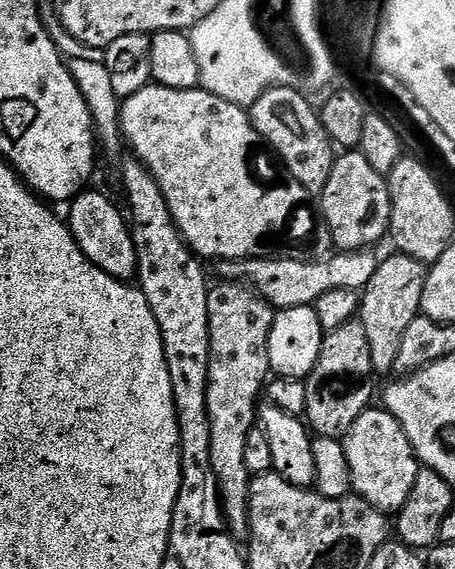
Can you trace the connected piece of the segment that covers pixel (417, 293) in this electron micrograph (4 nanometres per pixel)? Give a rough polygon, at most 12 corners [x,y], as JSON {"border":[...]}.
{"border":[[392,254],[361,292],[371,366],[390,375],[427,266]]}

